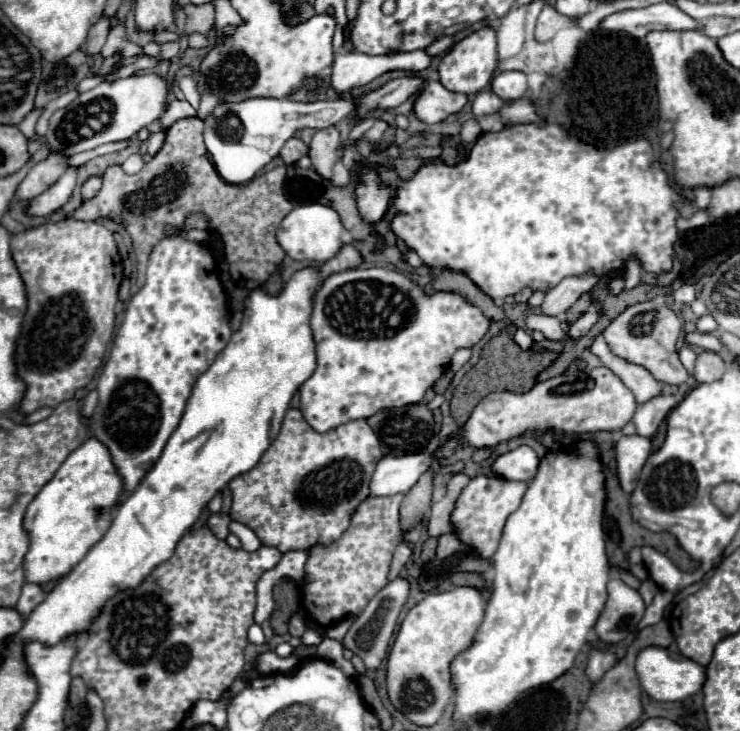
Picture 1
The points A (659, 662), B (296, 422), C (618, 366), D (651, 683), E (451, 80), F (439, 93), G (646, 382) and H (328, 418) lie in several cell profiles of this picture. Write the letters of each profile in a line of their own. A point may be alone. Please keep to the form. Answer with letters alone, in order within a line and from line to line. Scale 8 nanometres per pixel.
A D
B
C G
E
F
H

